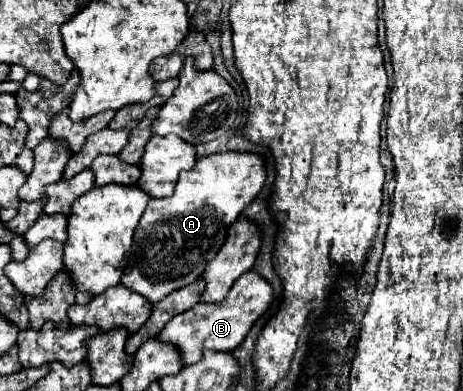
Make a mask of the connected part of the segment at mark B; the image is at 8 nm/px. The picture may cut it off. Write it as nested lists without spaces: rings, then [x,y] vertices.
[[[248,271],[244,273],[230,289],[224,303],[210,303],[204,307],[204,303],[198,303],[196,307],[176,315],[158,335],[158,341],[170,343],[180,351],[182,365],[192,365],[200,361],[202,349],[214,349],[214,351],[232,351],[236,349],[254,321],[270,307],[272,303],[272,287],[266,279],[258,277],[258,273]]]

